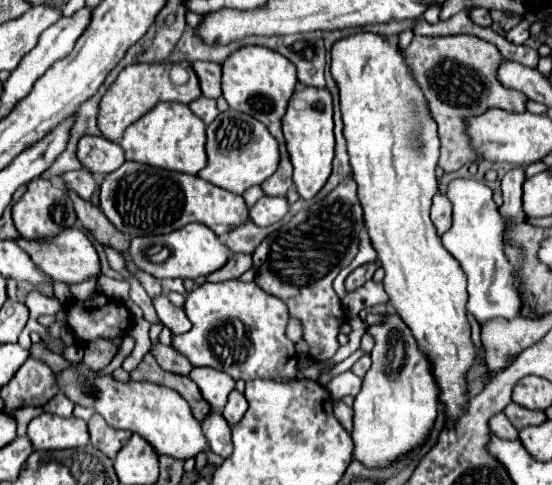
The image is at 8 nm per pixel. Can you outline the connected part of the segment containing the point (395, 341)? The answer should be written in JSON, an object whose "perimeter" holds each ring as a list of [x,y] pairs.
{"perimeter":[[[384,313],[384,321],[368,325],[366,333],[374,339],[372,367],[368,369],[360,393],[354,397],[354,457],[368,467],[386,467],[396,457],[422,445],[438,413],[438,385],[430,357],[416,345],[412,331],[400,315]]]}

